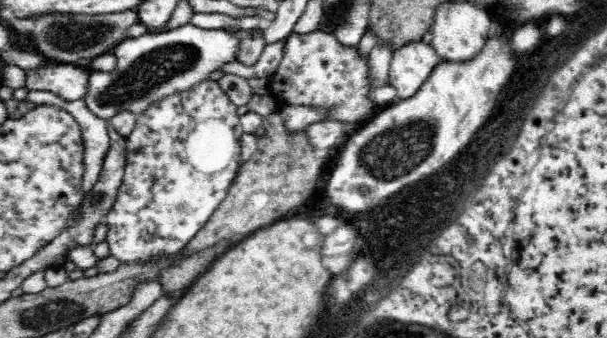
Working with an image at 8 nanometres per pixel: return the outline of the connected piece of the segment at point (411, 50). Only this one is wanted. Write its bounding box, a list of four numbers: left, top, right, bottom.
[388,41,442,99]

